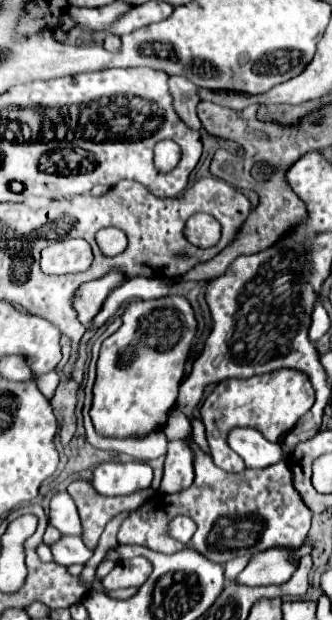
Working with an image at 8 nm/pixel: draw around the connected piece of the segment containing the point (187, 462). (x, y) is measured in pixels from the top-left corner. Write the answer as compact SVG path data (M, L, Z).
M187 437L187 441L169 441L169 451L165 459L165 475L163 475L159 491L177 493L187 489L195 477L193 461L195 461L193 437Z

